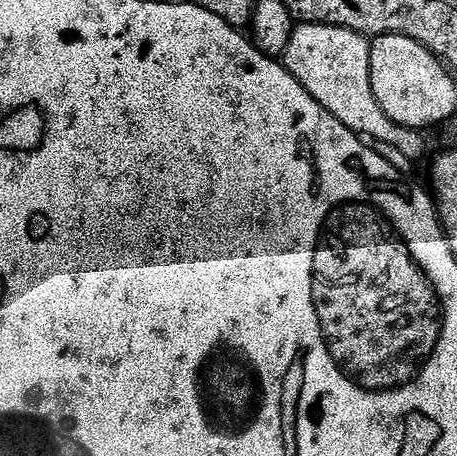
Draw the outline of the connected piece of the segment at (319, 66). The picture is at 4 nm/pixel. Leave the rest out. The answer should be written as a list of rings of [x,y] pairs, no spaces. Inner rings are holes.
[[[298,24],[285,48],[283,64],[289,74],[351,132],[370,142],[382,141],[409,161],[421,161],[429,153],[429,141],[425,138],[428,136],[422,130],[396,125],[381,110],[371,91],[370,44],[370,38],[343,27]]]

